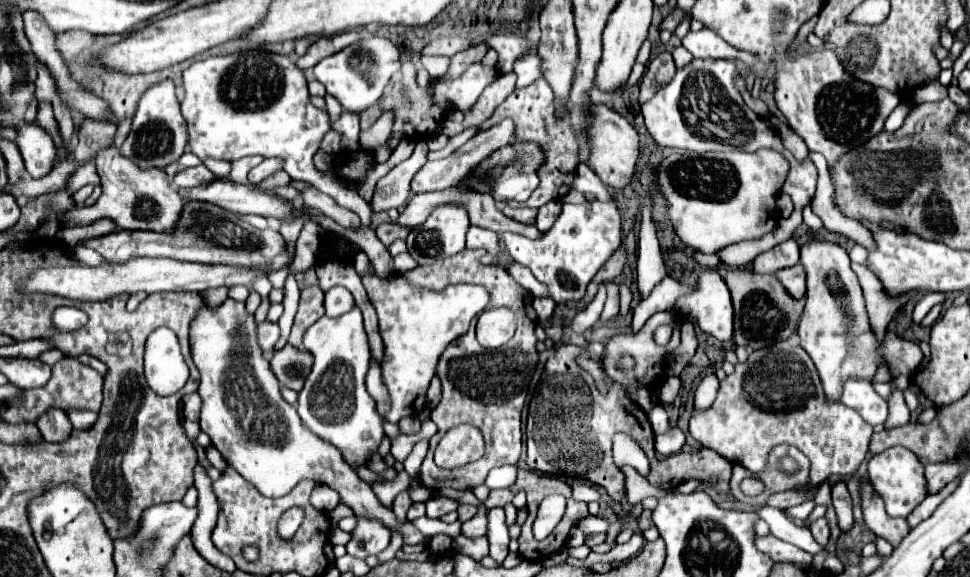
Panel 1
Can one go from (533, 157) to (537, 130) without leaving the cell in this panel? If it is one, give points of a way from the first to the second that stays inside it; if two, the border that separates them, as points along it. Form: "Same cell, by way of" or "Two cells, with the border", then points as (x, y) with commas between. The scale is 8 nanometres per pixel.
Two cells, with the border (510, 144), (534, 142), (543, 151), (544, 162), (538, 169), (539, 183), (530, 197)

